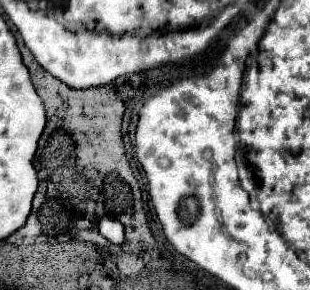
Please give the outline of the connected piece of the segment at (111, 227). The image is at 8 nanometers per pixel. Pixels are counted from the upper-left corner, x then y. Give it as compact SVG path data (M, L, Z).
M103 216L99 222L99 232L115 246L123 246L123 242L125 242L123 224L115 216Z

